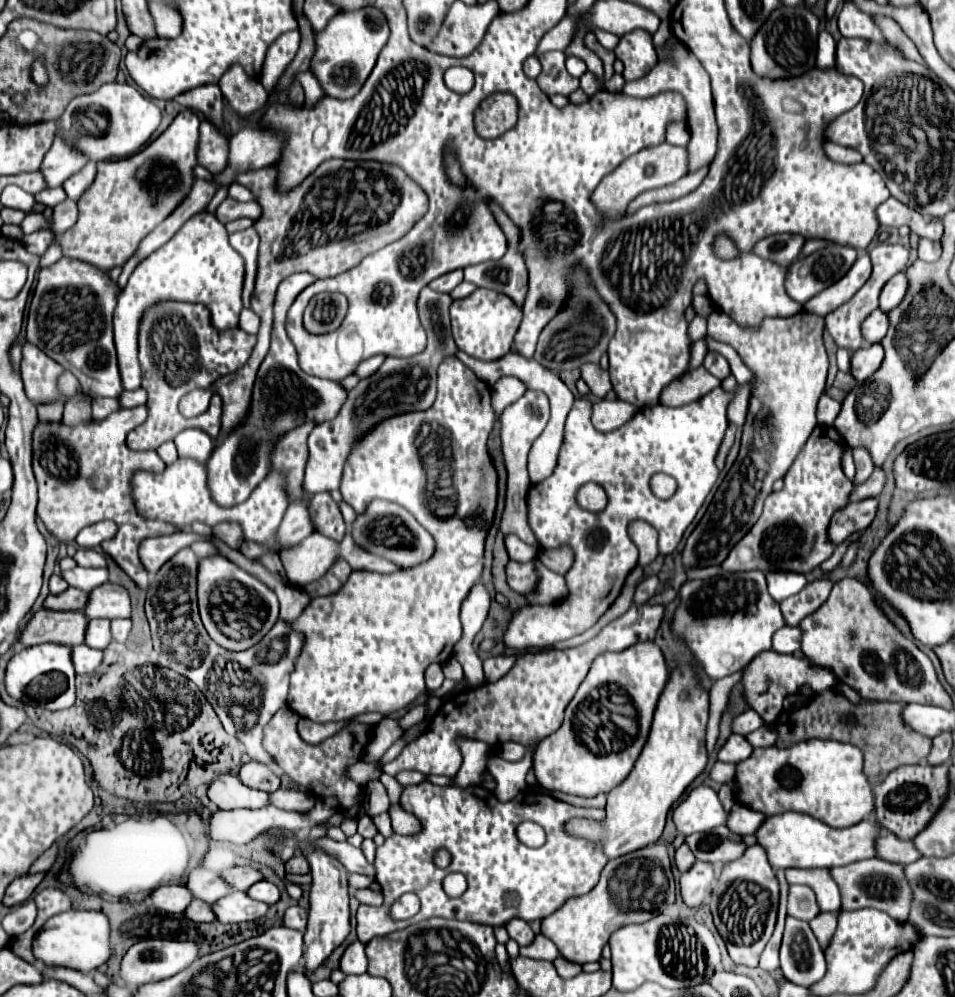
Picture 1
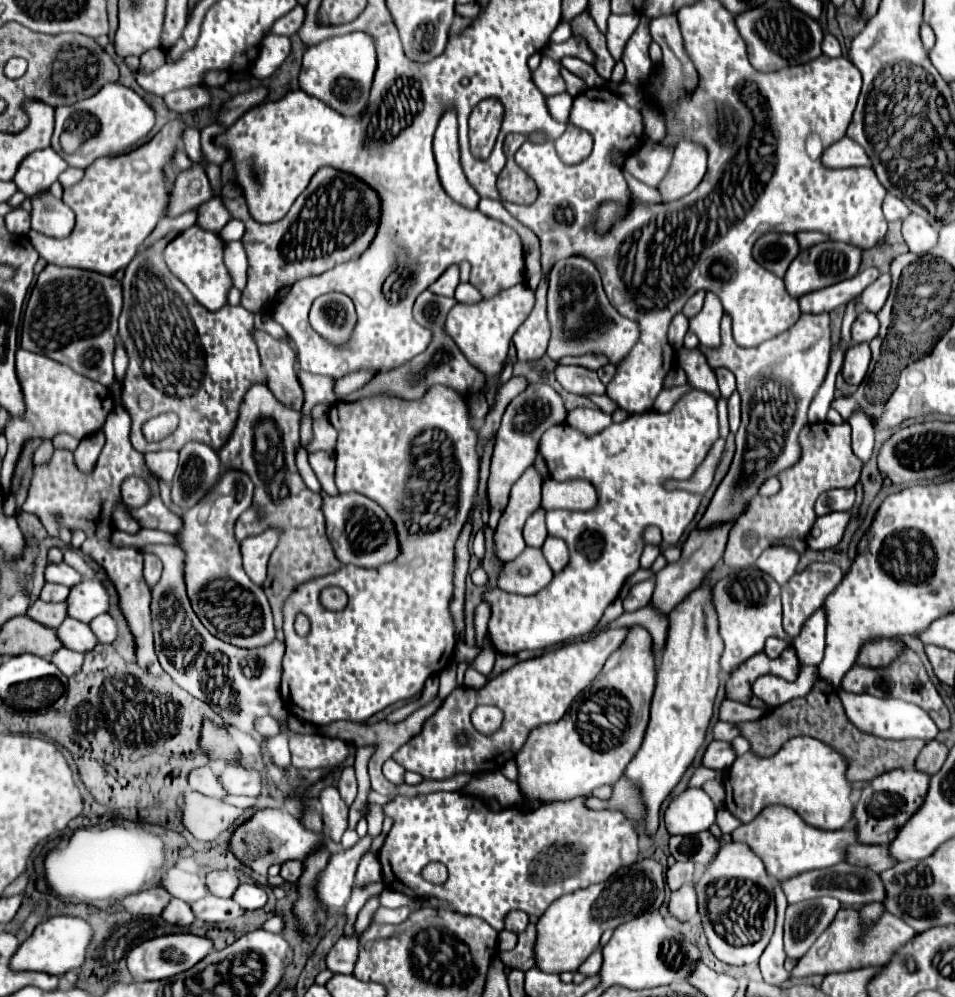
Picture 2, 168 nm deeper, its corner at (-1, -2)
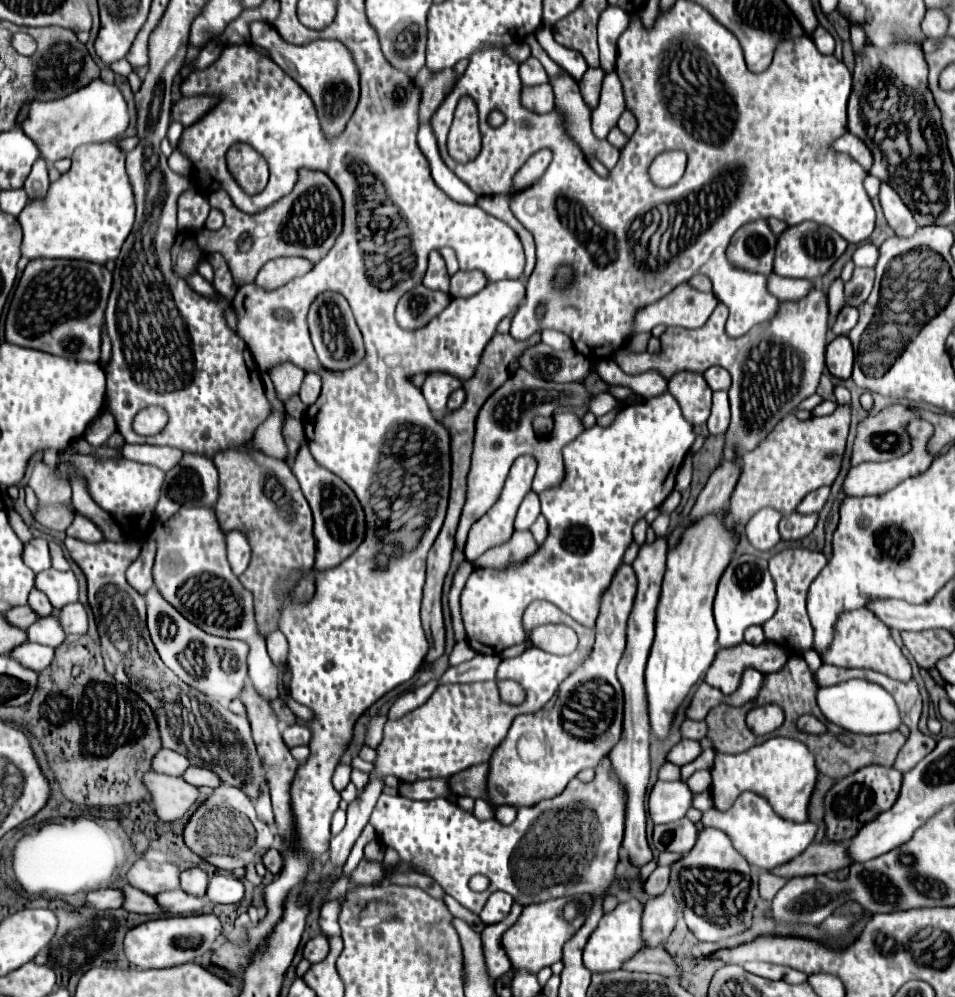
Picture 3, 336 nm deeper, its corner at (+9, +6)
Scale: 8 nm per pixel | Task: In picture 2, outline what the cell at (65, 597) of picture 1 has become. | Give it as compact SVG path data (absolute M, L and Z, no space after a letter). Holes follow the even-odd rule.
M36 600L30 608L28 608L28 616L40 624L46 624L50 628L58 628L58 624L62 624L62 620L68 618L66 612L66 602L44 602L44 600Z

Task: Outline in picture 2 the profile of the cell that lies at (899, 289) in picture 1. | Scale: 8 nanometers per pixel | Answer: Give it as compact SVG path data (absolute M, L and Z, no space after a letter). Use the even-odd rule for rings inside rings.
M880 274L880 278L862 292L860 300L866 310L876 314L882 310L882 304L886 304L888 294L890 294L890 274Z

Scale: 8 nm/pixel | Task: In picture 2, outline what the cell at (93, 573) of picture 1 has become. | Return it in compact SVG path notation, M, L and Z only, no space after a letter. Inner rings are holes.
M48 564L48 568L46 568L46 580L48 582L56 582L56 584L64 584L64 586L74 586L74 584L80 584L82 582L82 576L74 570L74 568L70 568L68 564Z

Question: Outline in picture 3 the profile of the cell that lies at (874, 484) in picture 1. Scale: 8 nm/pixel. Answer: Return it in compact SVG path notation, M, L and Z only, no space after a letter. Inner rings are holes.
M828 486L810 492L810 494L802 500L802 504L796 508L798 514L816 514L816 512L820 512L822 506L824 506L824 502L826 502L826 498L828 498L828 494L830 494L830 488L828 488Z

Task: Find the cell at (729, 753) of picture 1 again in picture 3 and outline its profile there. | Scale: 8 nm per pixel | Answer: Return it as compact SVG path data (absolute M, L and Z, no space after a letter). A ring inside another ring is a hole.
M682 740L666 754L666 760L676 766L684 766L684 764L692 762L700 752L702 752L702 748L696 740Z

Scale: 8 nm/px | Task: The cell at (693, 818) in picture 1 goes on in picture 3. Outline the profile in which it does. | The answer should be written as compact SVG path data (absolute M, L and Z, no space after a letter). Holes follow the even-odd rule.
M676 780L676 782L656 782L650 790L648 796L648 816L654 824L668 824L668 822L676 822L680 818L686 816L686 810L692 806L692 792L688 788L688 784Z

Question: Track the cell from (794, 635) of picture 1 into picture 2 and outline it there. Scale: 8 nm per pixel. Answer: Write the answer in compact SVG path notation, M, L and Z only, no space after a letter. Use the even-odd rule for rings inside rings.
M768 638L764 652L766 652L770 658L778 658L788 646L790 646L790 644L788 644L786 640L782 640L782 638Z

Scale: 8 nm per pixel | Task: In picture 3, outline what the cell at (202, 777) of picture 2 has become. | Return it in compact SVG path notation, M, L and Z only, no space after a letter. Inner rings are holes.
M160 748L160 752L156 752L152 758L152 770L160 772L160 774L182 776L182 772L186 768L188 768L188 758L178 752L166 750L166 748Z

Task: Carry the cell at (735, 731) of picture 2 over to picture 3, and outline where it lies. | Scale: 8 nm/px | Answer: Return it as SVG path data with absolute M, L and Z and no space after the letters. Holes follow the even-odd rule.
M684 720L680 724L680 734L682 734L682 738L688 738L688 740L702 740L702 738L706 738L706 722Z

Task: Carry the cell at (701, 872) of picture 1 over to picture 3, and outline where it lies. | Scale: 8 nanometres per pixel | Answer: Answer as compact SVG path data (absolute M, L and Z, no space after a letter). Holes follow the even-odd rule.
M670 890L664 892L662 896L650 898L644 904L642 936L644 936L644 944L648 944L648 948L660 946L670 936L670 932L676 924L676 912L678 912L678 904Z

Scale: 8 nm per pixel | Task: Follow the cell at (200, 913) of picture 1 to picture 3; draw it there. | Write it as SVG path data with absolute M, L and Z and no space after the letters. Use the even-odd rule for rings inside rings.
M124 886L120 890L124 892L124 904L122 904L124 910L138 914L164 914L164 910L156 904L156 900L150 894L140 892L138 888L132 886Z

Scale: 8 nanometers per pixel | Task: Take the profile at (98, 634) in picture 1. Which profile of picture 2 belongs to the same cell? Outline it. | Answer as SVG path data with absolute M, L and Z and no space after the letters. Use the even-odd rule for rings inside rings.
M66 618L58 626L56 632L58 632L58 638L62 640L62 644L76 652L90 652L90 648L96 648L96 644L98 644L98 638L94 636L92 628L74 618Z

